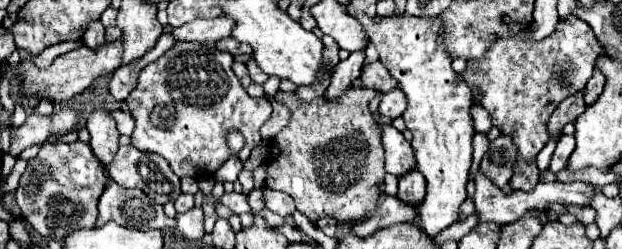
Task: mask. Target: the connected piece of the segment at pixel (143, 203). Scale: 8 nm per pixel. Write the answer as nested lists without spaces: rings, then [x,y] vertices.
[[[114,180],[106,182],[100,196],[96,226],[100,228],[108,220],[134,230],[164,230],[176,226],[176,220],[168,218],[162,206],[148,198],[142,190],[126,190]]]

